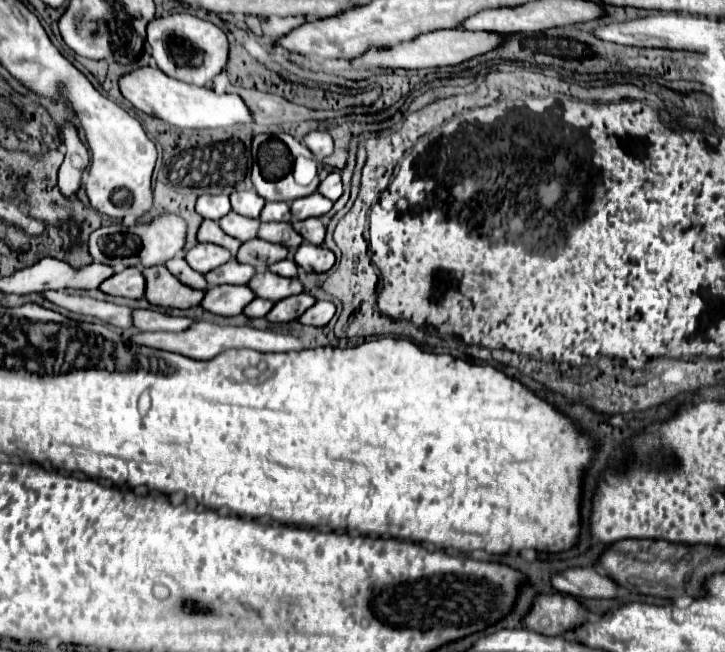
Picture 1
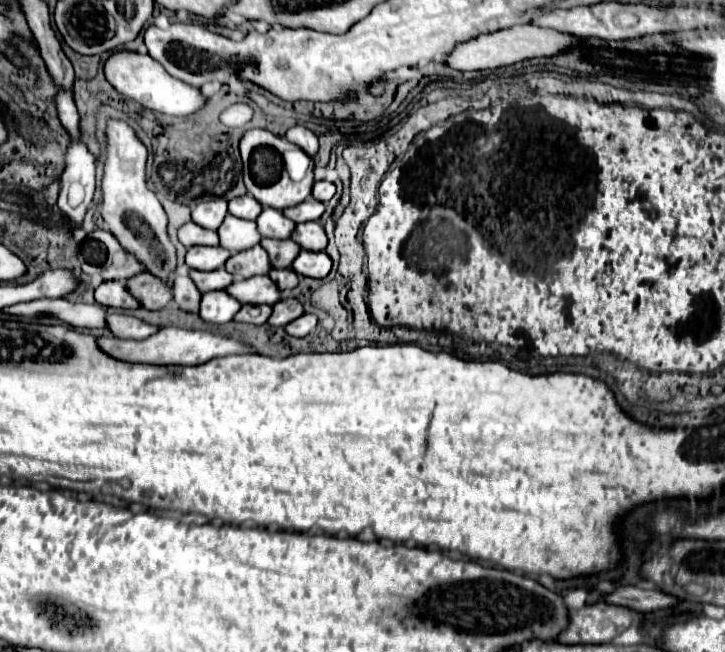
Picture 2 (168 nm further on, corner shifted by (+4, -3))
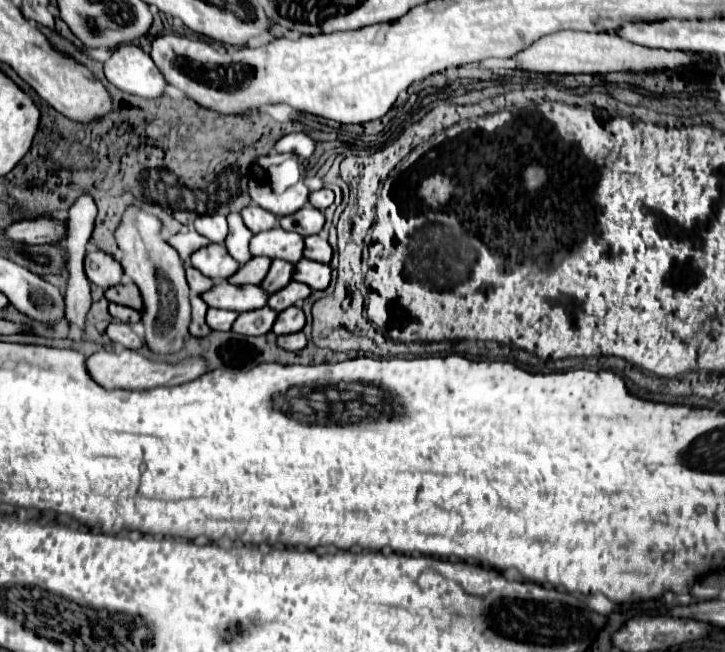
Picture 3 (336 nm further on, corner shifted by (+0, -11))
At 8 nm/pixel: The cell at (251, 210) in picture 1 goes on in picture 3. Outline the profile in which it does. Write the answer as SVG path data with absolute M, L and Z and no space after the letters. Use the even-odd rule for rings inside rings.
M254 203L248 205L248 207L244 207L244 209L240 211L240 215L242 215L242 219L244 219L244 225L246 225L252 233L266 231L266 229L274 227L274 223L276 223L276 217L274 217L270 211L266 211L266 209L262 209L262 207L254 205Z

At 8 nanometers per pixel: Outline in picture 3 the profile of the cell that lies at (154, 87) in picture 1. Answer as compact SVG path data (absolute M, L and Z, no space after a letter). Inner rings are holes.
M136 45L118 47L112 57L104 63L106 79L130 95L144 99L160 99L166 93L166 77Z

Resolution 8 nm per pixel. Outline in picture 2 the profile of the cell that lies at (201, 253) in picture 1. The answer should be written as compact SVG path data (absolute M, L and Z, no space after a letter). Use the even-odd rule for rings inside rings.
M190 247L186 253L186 265L198 271L220 269L232 253L224 247Z

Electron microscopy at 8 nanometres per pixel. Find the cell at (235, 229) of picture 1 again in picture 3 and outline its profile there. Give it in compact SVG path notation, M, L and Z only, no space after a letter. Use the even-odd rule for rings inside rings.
M230 213L228 215L228 227L230 227L230 233L228 233L224 245L226 245L228 253L242 265L242 263L252 259L248 243L250 243L254 233L250 233L250 229L242 223L240 213Z

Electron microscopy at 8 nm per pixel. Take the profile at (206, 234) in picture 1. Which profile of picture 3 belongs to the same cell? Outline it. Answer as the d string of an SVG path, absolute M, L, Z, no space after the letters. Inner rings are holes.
M194 229L188 231L188 233L178 233L178 235L170 237L168 241L170 241L170 245L180 253L182 261L188 261L194 251L198 251L198 249L210 245L210 241L208 241L206 237L202 237L202 235L200 235L198 231L194 231Z

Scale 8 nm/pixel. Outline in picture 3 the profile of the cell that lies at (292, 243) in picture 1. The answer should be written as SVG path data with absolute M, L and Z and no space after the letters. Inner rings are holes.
M274 259L272 261L272 267L266 275L266 279L260 283L268 293L274 293L282 287L286 287L290 281L292 281L292 271L294 271L294 265L292 263L286 263L284 259Z

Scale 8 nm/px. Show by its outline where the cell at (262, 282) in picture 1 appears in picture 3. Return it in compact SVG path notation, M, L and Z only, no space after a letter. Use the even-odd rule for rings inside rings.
M220 283L206 291L202 299L208 303L208 307L216 309L230 309L230 311L254 311L268 305L268 293L260 285L242 285L234 287L230 283Z

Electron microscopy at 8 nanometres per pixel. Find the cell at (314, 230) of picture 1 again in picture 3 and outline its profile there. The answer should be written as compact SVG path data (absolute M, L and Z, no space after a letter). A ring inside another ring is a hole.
M310 235L304 239L306 247L304 247L304 257L312 259L312 261L320 261L320 263L330 263L332 259L332 247L326 239L322 239L320 235Z

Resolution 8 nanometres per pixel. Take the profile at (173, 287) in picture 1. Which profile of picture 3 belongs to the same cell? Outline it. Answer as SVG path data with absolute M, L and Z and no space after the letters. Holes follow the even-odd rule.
M128 283L128 285L118 285L118 287L110 287L106 291L106 297L114 303L120 303L120 305L126 305L126 307L132 307L136 311L142 311L142 295L138 291L138 287L134 283Z

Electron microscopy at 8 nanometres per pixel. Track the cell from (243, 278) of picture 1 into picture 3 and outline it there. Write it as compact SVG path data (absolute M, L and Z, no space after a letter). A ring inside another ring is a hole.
M186 267L186 281L190 285L190 291L196 295L202 295L202 293L210 291L210 287L214 287L214 281L210 277L204 277L194 267Z

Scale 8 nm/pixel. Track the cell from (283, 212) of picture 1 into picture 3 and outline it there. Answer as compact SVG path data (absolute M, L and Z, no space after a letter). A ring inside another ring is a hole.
M272 227L270 231L256 233L250 241L252 255L266 255L270 259L286 259L290 263L298 263L302 259L304 239L294 231L286 231L282 227Z

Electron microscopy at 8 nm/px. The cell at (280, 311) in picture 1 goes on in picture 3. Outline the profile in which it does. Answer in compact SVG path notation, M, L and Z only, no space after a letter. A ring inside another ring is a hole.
M288 307L282 313L278 313L272 331L276 335L288 335L288 333L302 331L302 327L304 327L304 313L302 313L302 309L300 307Z

